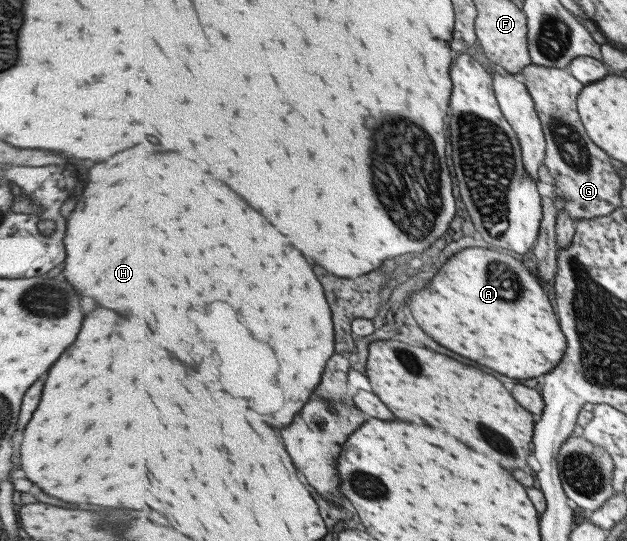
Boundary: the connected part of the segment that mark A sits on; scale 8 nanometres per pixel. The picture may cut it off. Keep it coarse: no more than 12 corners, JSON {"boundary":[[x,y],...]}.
{"boundary":[[465,248],[413,296],[441,346],[509,378],[568,349],[521,260]]}

